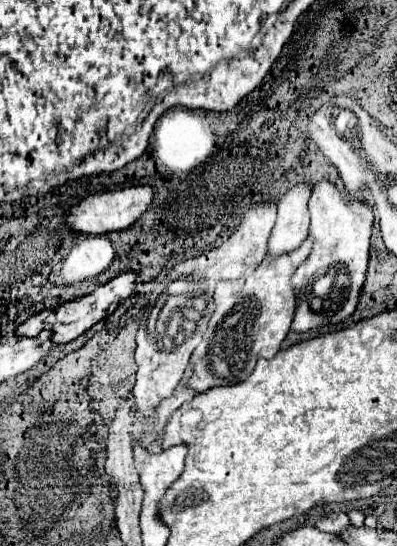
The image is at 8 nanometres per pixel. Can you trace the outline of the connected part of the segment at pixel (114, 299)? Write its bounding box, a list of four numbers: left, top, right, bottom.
[16,272,138,344]

